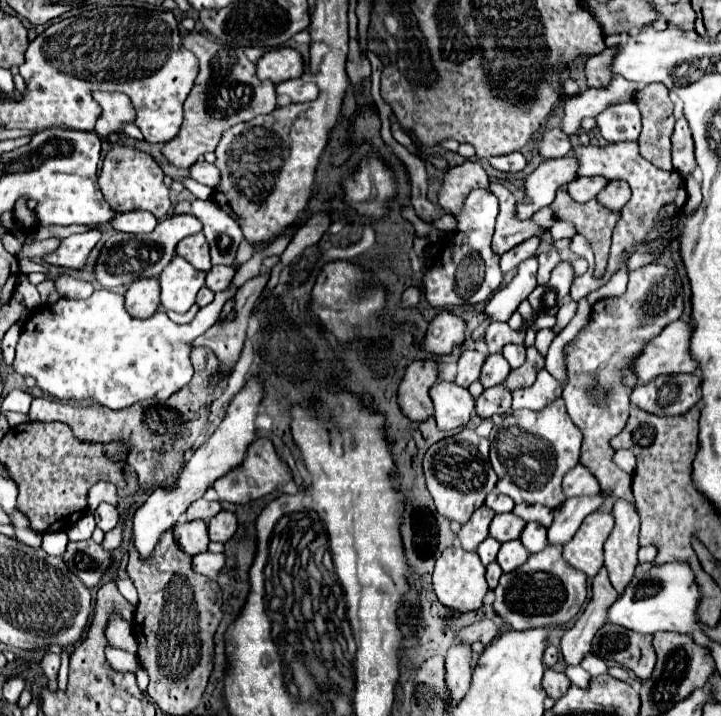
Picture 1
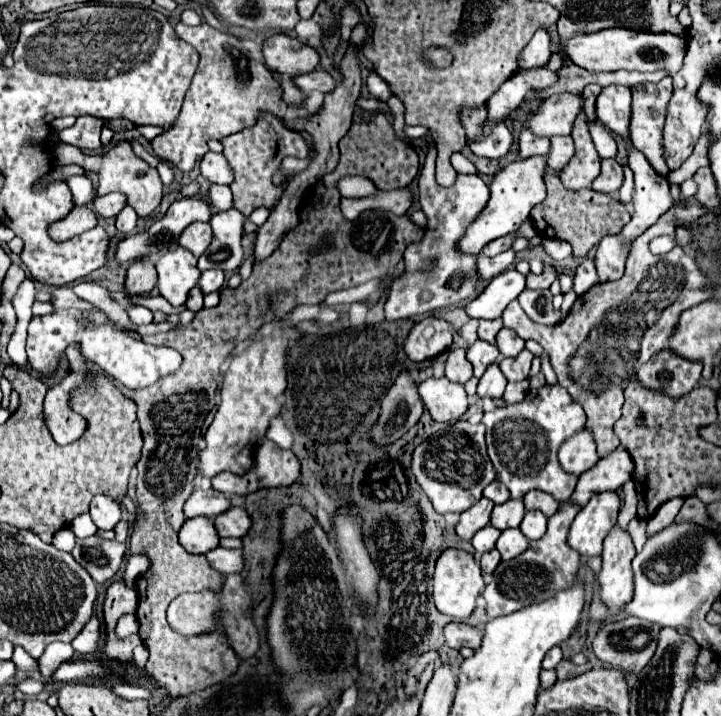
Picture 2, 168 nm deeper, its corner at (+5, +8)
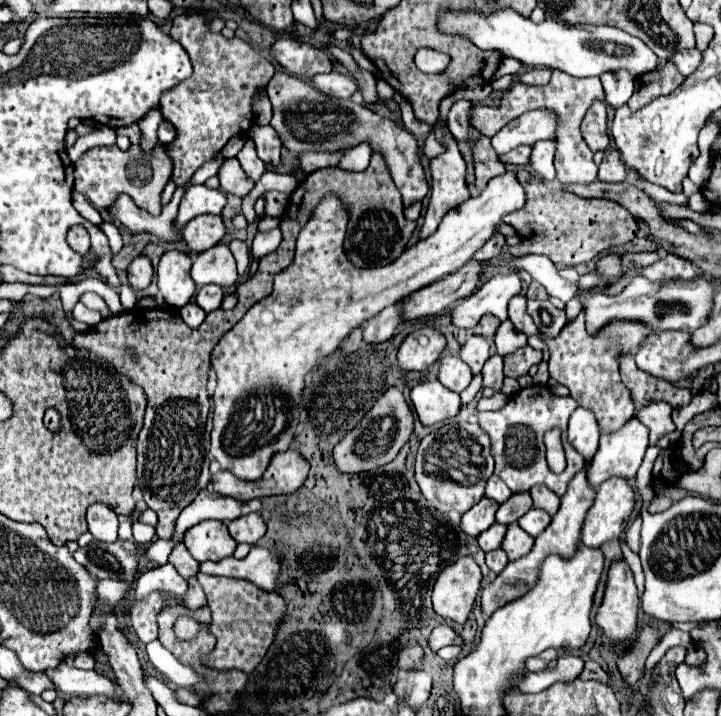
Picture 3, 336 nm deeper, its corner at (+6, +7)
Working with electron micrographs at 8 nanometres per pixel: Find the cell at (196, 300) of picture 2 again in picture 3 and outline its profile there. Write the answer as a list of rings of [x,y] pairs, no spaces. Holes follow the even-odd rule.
[[[195,302],[185,304],[185,306],[179,310],[179,316],[183,318],[183,322],[185,322],[189,328],[197,328],[197,326],[201,326],[201,322],[205,320],[205,312],[203,312]]]

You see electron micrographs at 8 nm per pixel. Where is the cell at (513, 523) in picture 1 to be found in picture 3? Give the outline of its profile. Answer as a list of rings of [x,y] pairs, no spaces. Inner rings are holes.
[[[521,492],[521,494],[513,494],[507,502],[503,502],[497,510],[497,522],[499,524],[511,524],[517,522],[527,510],[531,510],[531,494],[529,492]]]

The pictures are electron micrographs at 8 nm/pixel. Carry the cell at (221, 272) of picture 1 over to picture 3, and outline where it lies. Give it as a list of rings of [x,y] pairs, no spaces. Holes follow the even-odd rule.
[[[207,284],[203,288],[199,288],[197,296],[195,296],[195,304],[199,304],[199,308],[203,308],[205,312],[213,312],[217,308],[221,308],[223,302],[223,290],[215,284]]]

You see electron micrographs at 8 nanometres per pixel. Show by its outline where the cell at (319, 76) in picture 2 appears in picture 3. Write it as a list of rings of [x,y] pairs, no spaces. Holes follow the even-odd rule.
[[[329,72],[329,74],[323,74],[323,76],[315,76],[311,80],[311,84],[315,88],[319,88],[323,94],[335,96],[335,98],[351,98],[359,90],[357,82],[351,76],[343,76],[339,72]]]

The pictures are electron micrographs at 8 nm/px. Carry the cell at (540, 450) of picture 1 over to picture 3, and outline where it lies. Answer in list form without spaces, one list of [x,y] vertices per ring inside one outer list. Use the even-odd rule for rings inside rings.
[[[529,386],[525,390],[519,390],[509,398],[509,402],[495,412],[479,412],[479,426],[485,428],[485,432],[491,436],[493,442],[493,458],[495,458],[495,474],[511,488],[511,492],[527,492],[537,484],[545,484],[551,488],[557,496],[563,496],[569,480],[583,468],[583,456],[571,448],[567,440],[565,444],[565,454],[567,454],[567,468],[561,474],[553,474],[547,466],[545,460],[545,444],[543,444],[543,434],[559,426],[563,434],[567,432],[567,420],[571,412],[577,408],[575,400],[571,396],[553,396],[547,386]]]

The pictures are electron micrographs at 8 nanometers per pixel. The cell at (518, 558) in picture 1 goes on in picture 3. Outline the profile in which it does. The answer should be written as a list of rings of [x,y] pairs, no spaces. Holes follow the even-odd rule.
[[[511,524],[507,530],[507,536],[503,540],[503,550],[507,552],[509,560],[517,560],[531,552],[533,542],[535,542],[535,538],[529,536],[519,524]]]

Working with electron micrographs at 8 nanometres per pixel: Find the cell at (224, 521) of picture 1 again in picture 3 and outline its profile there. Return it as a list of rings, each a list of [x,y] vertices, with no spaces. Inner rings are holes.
[[[257,512],[245,514],[239,520],[229,522],[227,528],[229,528],[235,542],[245,542],[251,546],[255,546],[263,538],[263,534],[267,532],[267,524],[263,522],[263,518]]]

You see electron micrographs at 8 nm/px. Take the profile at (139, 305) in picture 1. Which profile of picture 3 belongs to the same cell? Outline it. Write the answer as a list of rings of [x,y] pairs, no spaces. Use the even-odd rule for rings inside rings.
[[[141,254],[129,264],[129,284],[133,290],[145,290],[153,280],[153,266],[151,260]]]

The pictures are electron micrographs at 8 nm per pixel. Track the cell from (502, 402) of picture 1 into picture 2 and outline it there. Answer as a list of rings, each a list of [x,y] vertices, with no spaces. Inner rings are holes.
[[[494,363],[492,367],[486,369],[486,373],[482,375],[480,383],[478,383],[478,397],[490,397],[490,399],[500,399],[504,395],[506,389],[506,377],[502,375],[502,371],[498,369],[498,365]]]

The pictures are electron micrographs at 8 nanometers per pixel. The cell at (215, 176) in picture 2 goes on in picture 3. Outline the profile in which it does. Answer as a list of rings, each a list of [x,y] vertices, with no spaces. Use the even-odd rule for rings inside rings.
[[[235,158],[225,160],[225,164],[219,170],[219,180],[221,180],[221,190],[241,198],[247,196],[255,186],[255,182],[243,172],[241,164]]]

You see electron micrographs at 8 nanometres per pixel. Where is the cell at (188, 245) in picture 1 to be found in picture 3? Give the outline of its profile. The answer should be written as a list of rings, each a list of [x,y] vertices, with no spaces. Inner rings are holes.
[[[205,214],[205,216],[189,220],[183,226],[183,240],[195,254],[219,244],[223,240],[223,236],[225,236],[225,224],[223,224],[221,216]]]

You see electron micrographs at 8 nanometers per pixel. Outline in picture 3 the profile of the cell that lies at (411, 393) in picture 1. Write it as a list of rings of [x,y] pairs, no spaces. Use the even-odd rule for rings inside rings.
[[[389,388],[375,406],[363,416],[363,420],[347,432],[347,436],[335,446],[333,460],[339,472],[343,474],[361,474],[361,472],[373,472],[389,462],[395,460],[403,444],[409,440],[413,432],[413,412],[405,400],[405,396],[397,388]]]

